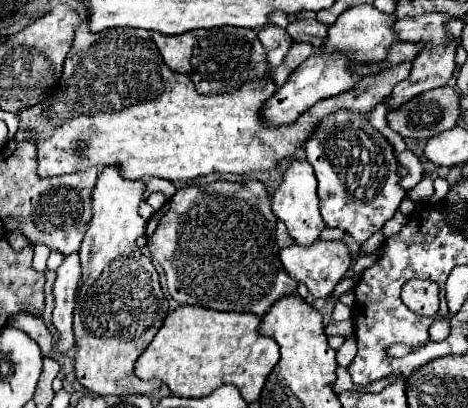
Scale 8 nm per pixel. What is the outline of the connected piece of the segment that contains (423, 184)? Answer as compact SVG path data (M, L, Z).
M429 174L424 175L422 180L410 191L407 192L407 197L416 202L425 202L434 194L433 180Z

